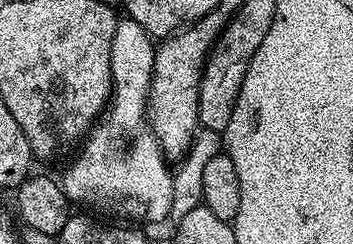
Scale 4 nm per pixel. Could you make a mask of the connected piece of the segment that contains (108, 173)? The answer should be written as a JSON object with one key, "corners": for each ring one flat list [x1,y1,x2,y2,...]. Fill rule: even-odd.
{"corners":[[124,17,117,22,114,29,114,41,110,41,110,73,112,74,112,98,101,113,99,119,92,125,79,148,80,156,64,171,62,186,73,204,81,203,81,208,93,207,93,212,104,210,108,215,120,221,142,223,160,223,172,213,172,176,173,168,156,140,156,134,148,123,148,94,152,88,154,73,154,57,157,44,138,21]]}

